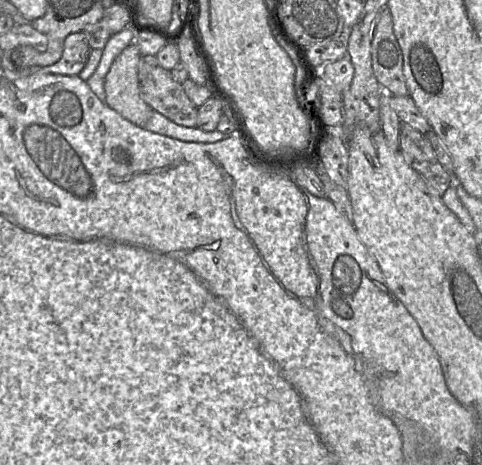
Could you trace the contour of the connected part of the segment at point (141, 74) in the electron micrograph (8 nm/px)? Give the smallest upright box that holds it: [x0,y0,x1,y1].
[138,56,197,127]

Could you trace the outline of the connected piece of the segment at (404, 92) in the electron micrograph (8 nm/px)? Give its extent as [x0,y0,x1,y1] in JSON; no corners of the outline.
[371,7,409,96]

